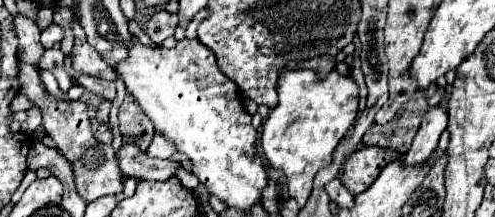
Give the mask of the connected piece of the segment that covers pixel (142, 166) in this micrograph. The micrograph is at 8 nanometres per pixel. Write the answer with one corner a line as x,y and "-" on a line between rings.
123,145
119,153
119,165
121,171
135,179
159,179
167,181
177,175
177,169
181,163
175,161
163,161
163,159
151,159
145,151
141,151
137,145

